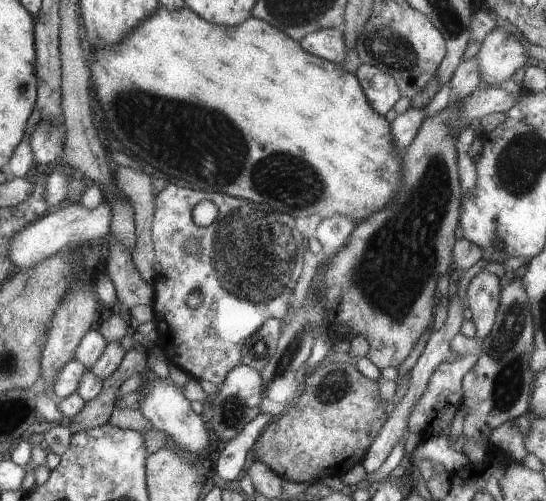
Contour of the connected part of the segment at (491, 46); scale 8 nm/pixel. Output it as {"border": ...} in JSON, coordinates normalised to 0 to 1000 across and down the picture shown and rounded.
{"border":[[[918,54],[892,64],[870,110],[879,172],[912,174],[951,134],[971,126],[971,114],[949,80]]]}

